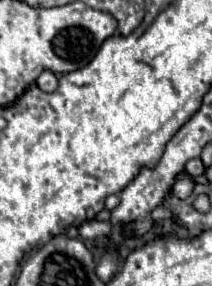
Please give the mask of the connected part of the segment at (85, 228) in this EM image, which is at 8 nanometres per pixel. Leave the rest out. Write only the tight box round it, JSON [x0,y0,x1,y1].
[79,219,112,239]

